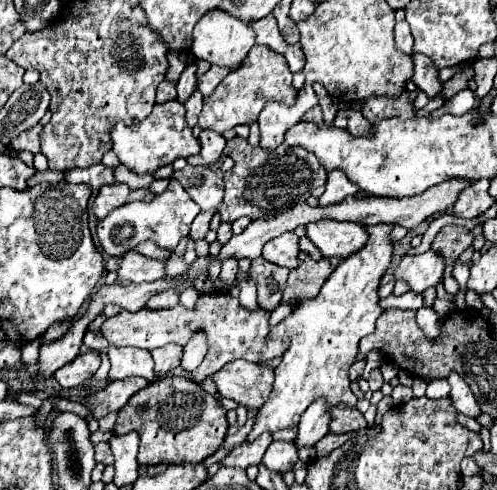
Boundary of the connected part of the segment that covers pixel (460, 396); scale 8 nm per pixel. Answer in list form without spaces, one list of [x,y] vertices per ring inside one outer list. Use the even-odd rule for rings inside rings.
[[[457,372],[449,374],[449,384],[451,384],[451,402],[455,406],[457,412],[465,414],[465,416],[479,416],[479,404],[469,388],[469,384],[463,380],[463,376],[459,376]]]

